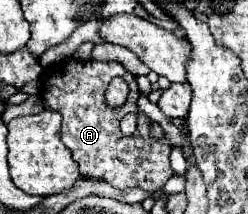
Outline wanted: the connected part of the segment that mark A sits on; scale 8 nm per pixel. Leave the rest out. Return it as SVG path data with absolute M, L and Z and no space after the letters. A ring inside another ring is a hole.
M66 58L60 64L54 64L48 70L44 70L44 74L40 76L40 84L42 84L40 98L42 98L44 108L58 110L64 118L62 120L62 142L72 150L72 156L78 162L82 176L106 180L118 190L138 186L146 192L160 190L174 176L170 168L172 146L168 142L158 142L150 136L148 126L152 120L148 116L142 114L138 118L138 126L132 136L120 134L120 128L118 128L120 120L130 112L138 112L136 100L140 96L134 76L128 70L124 70L122 64ZM116 76L124 78L130 86L130 94L124 104L124 110L128 112L112 112L104 102L106 86Z

